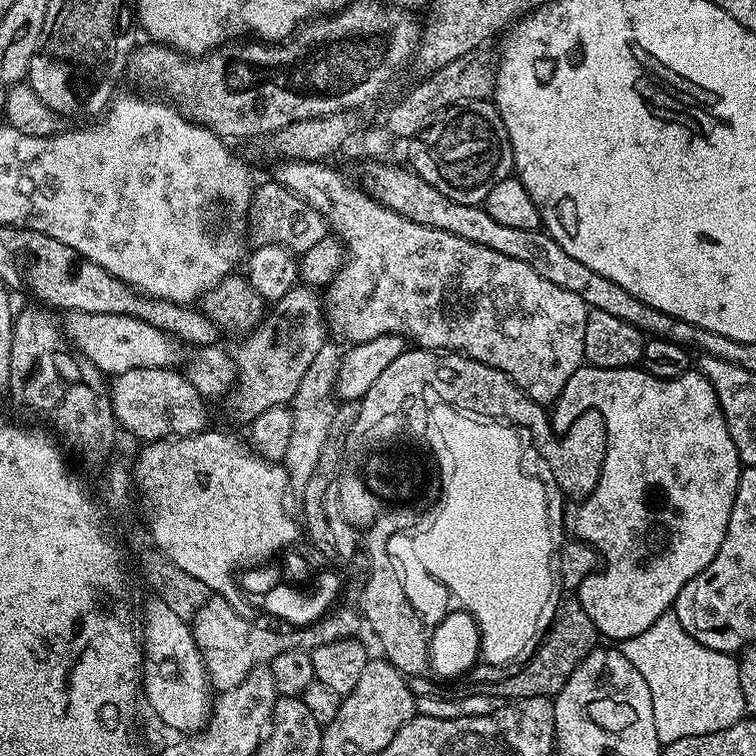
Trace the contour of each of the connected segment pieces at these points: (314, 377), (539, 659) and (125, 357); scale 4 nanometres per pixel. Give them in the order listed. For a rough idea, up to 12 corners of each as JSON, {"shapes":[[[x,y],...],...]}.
{"shapes":[[[326,342],[290,401],[283,465],[303,490],[330,438],[342,348]],[[579,598],[561,599],[536,653],[494,685],[508,702],[555,698],[597,647]],[[69,311],[64,335],[101,373],[170,368],[177,341],[142,318]]]}

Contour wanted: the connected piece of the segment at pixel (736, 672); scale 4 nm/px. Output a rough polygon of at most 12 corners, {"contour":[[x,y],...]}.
{"contour":[[675,611],[619,641],[646,678],[661,745],[745,719],[735,655]]}

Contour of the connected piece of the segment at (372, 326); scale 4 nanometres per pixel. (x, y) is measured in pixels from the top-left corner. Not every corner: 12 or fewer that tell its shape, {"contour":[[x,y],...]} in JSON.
{"contour":[[331,163],[283,184],[344,242],[331,335],[505,372],[541,406],[585,363],[589,307],[410,222]]}

